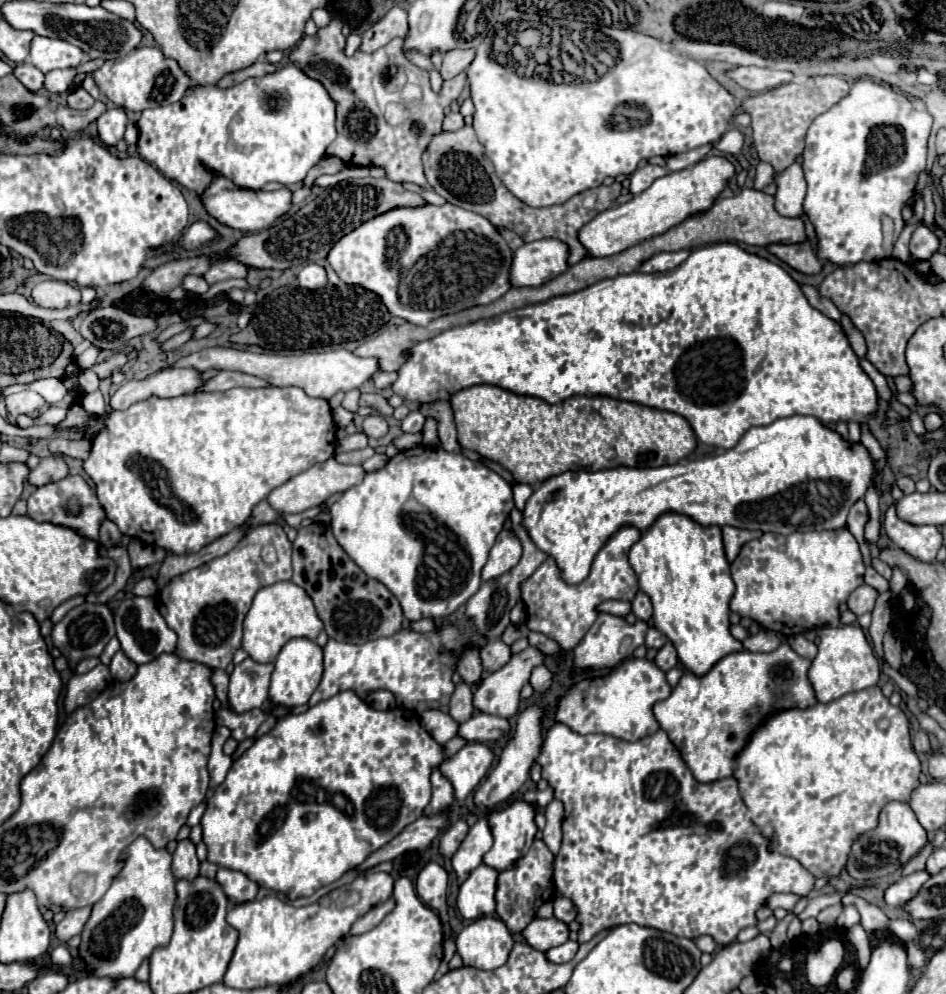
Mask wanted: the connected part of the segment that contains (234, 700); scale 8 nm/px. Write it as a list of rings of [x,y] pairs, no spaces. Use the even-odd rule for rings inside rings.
[[[250,657],[236,665],[230,675],[228,689],[230,709],[234,713],[244,713],[260,707],[268,699],[272,671],[274,663],[256,663]]]

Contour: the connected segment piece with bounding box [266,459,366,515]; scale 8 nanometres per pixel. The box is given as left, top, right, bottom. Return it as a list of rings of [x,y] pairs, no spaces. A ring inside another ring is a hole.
[[[336,459],[332,461],[324,461],[320,465],[312,465],[310,469],[298,473],[296,477],[292,477],[290,481],[286,481],[284,485],[276,487],[274,491],[270,491],[270,495],[266,497],[266,501],[270,503],[270,507],[274,511],[278,511],[280,515],[290,515],[290,513],[302,513],[310,507],[316,507],[320,505],[322,501],[330,499],[332,495],[340,493],[340,491],[346,491],[354,485],[358,485],[362,479],[364,479],[366,471],[360,467],[360,465],[342,465],[338,463]]]

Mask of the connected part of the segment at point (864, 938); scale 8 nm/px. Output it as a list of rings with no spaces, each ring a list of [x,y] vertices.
[[[856,923],[850,929],[846,929],[846,939],[856,947],[858,967],[862,971],[868,965],[868,959],[870,959],[870,941],[868,941],[868,933],[864,931],[862,923]]]

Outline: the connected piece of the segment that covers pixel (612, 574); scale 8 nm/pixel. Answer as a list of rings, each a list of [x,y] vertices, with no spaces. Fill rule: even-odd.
[[[634,525],[620,527],[606,545],[598,551],[588,577],[578,583],[570,585],[562,579],[562,569],[556,565],[552,557],[548,557],[536,573],[522,585],[522,599],[528,613],[528,627],[532,631],[540,631],[554,639],[562,649],[574,649],[584,633],[590,629],[590,625],[596,621],[596,605],[608,599],[620,599],[620,601],[632,601],[632,597],[638,591],[638,579],[634,569],[628,561],[630,547],[640,539],[640,529]]]

